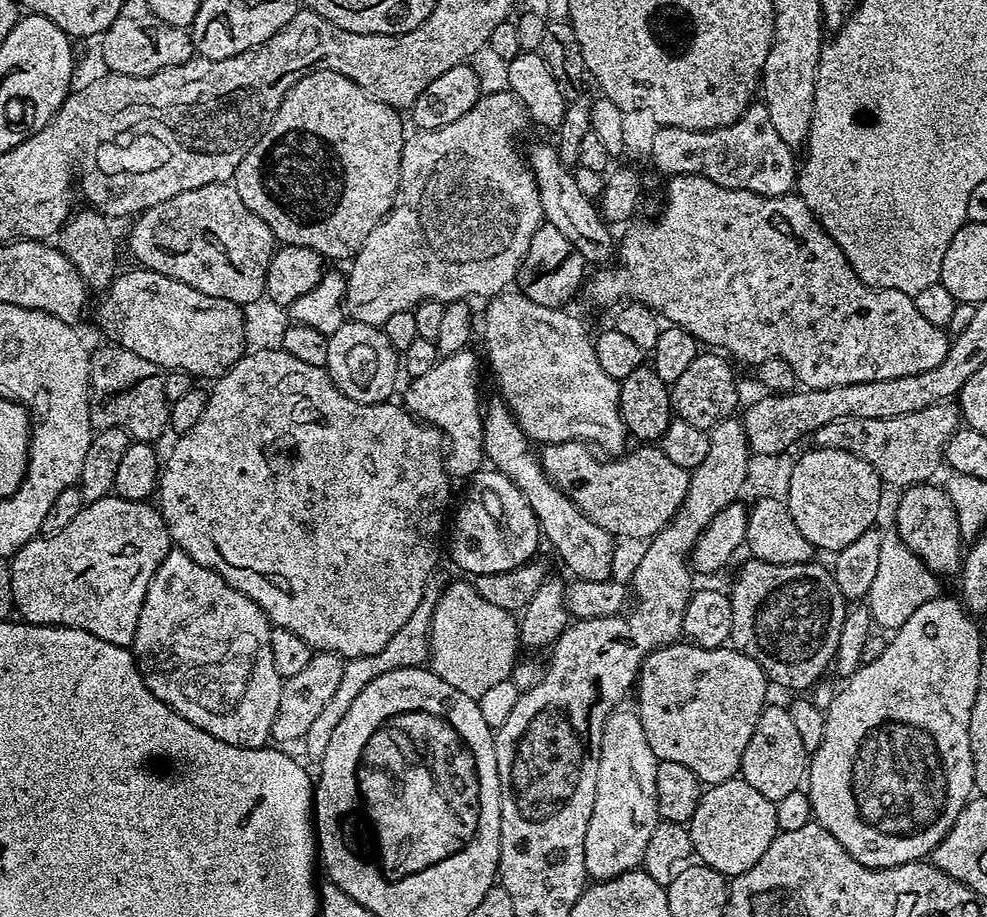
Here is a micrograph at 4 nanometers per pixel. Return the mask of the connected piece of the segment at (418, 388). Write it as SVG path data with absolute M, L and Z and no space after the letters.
M465 350L459 352L458 354L450 354L449 356L443 357L436 363L434 370L430 370L430 374L422 374L421 376L415 377L411 381L412 384L404 392L404 400L402 399L403 407L407 408L409 412L418 420L423 420L424 423L428 424L432 428L437 428L440 431L441 436L444 437L446 441L446 467L448 469L448 475L453 481L461 480L461 482L467 481L480 469L483 469L486 464L486 457L484 455L484 408L482 403L480 404L480 364L482 368L482 360L472 353L472 350Z

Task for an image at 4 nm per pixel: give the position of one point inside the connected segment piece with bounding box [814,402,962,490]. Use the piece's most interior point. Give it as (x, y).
(905, 451)

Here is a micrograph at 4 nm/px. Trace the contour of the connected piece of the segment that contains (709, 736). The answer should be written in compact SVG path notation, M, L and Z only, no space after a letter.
M677 642L655 648L640 663L634 697L640 703L638 715L642 730L646 730L646 742L650 742L650 750L654 750L657 761L682 762L682 766L690 766L690 770L694 770L701 782L711 786L733 779L739 773L742 750L746 750L746 742L750 742L750 734L754 734L760 712L766 707L764 695L768 688L770 681L762 666L735 648L700 648L691 642Z

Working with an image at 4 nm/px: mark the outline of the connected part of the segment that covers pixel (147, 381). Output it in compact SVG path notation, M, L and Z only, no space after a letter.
M104 342L101 348L91 349L89 370L89 418L93 429L120 428L136 442L156 442L166 432L170 401L166 398L165 369L146 362L146 358L138 358L138 354L119 344Z

